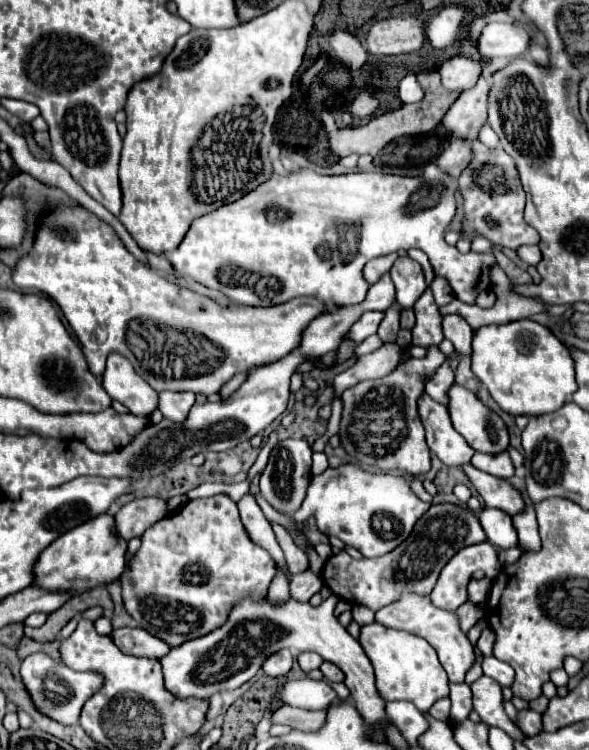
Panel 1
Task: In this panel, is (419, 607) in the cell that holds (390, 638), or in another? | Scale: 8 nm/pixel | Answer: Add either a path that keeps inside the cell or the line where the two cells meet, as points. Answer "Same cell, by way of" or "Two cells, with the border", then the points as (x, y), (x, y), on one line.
Two cells, with the border (375, 622), (384, 625), (384, 627), (404, 630), (415, 636), (423, 637), (438, 654), (438, 659), (446, 670), (449, 682)

